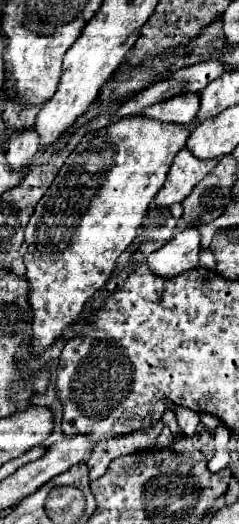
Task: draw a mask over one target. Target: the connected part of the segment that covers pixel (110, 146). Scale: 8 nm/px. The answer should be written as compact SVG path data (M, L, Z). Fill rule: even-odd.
M130 116L130 118L122 118L114 124L110 124L108 128L102 128L98 132L92 132L92 134L86 134L82 138L82 142L74 148L74 152L66 158L62 170L58 172L56 180L52 182L52 186L48 188L48 192L42 196L42 200L38 202L28 226L26 226L26 254L24 254L24 264L26 264L26 280L28 280L28 302L32 306L32 340L30 340L30 346L32 346L32 352L40 354L44 352L48 346L52 346L58 338L64 336L64 330L76 322L76 318L82 314L86 302L94 296L94 292L98 292L106 282L108 278L112 276L114 268L116 268L116 260L118 256L132 244L132 240L136 238L138 234L138 228L142 226L142 218L152 202L152 198L158 194L158 190L162 188L164 180L166 180L166 174L170 170L170 164L174 160L174 156L184 148L186 140L190 136L190 130L182 124L164 124L164 122L158 122L158 120L140 120L140 116Z

